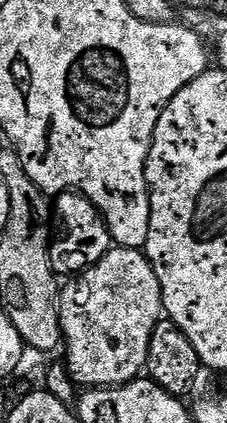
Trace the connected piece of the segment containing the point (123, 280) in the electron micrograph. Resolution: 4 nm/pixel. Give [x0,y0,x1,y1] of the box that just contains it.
[58,246,164,390]

